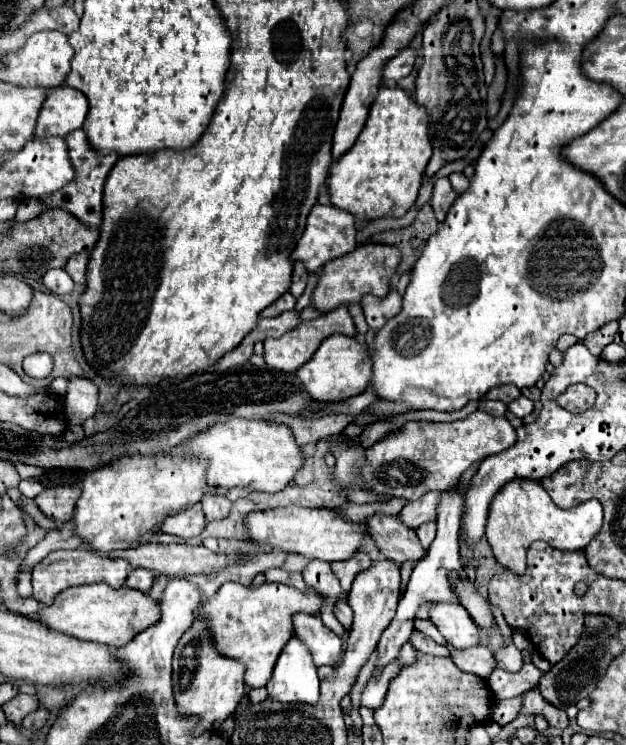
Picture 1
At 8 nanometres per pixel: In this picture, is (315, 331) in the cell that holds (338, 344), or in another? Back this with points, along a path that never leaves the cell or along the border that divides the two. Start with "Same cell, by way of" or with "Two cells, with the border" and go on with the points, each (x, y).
Two cells, with the border (295, 373), (298, 368), (301, 368), (312, 358), (326, 338), (332, 337), (332, 334), (345, 334), (355, 337)

